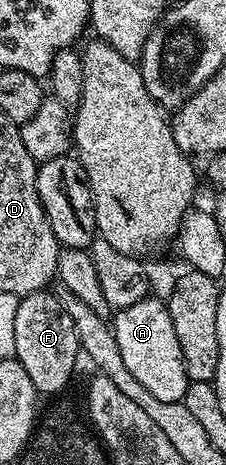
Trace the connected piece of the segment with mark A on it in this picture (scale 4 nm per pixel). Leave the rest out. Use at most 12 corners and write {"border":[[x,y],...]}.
{"border":[[147,296],[112,318],[128,372],[159,400],[188,385],[167,303]]}

